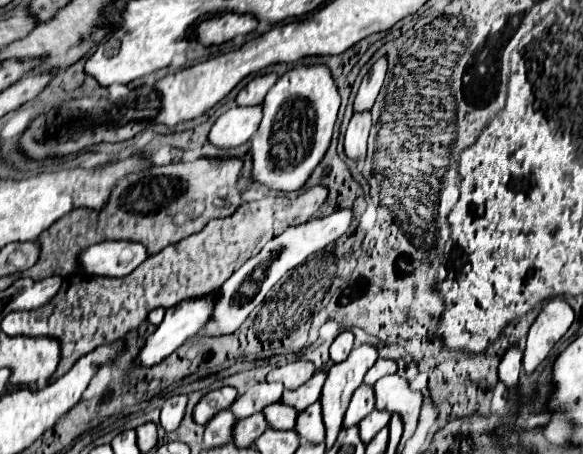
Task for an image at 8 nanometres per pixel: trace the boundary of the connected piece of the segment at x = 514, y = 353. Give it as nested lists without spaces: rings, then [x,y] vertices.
[[[510,346],[506,350],[506,354],[502,356],[502,362],[500,362],[500,368],[498,368],[498,376],[508,388],[516,388],[520,370],[522,370],[522,352],[518,350],[518,346]]]

